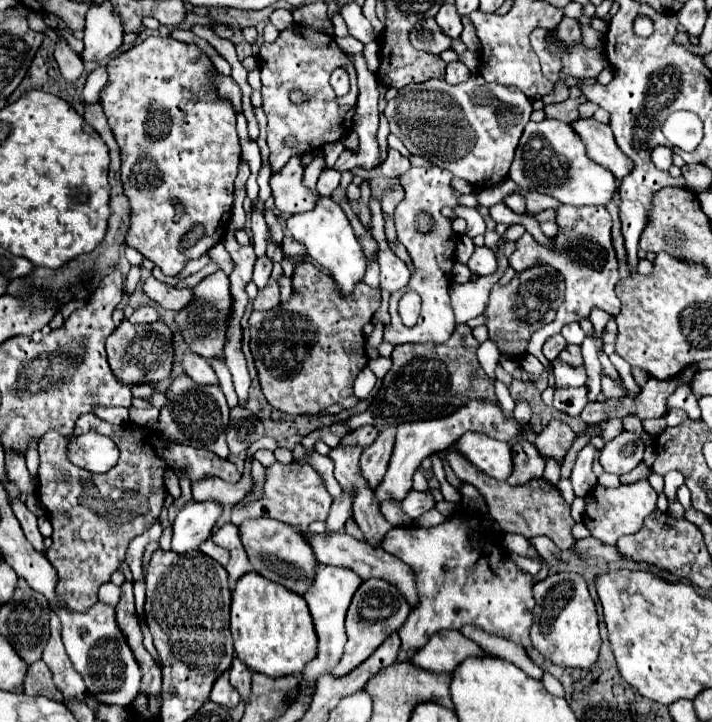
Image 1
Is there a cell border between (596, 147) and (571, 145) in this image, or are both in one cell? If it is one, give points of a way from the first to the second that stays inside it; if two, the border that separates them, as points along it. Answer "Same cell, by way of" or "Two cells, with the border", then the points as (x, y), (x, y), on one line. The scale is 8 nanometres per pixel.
Two cells, with the border (572, 124), (573, 129), (575, 129), (577, 135), (581, 136), (585, 144), (587, 155), (595, 163), (609, 169), (617, 178), (617, 181), (620, 182)

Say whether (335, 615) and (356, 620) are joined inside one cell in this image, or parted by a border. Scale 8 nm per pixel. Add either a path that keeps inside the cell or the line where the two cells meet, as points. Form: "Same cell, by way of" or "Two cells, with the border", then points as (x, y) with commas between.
Two cells, with the border (331, 673), (337, 666), (338, 660), (341, 659), (342, 652), (344, 651), (347, 609), (364, 580)

